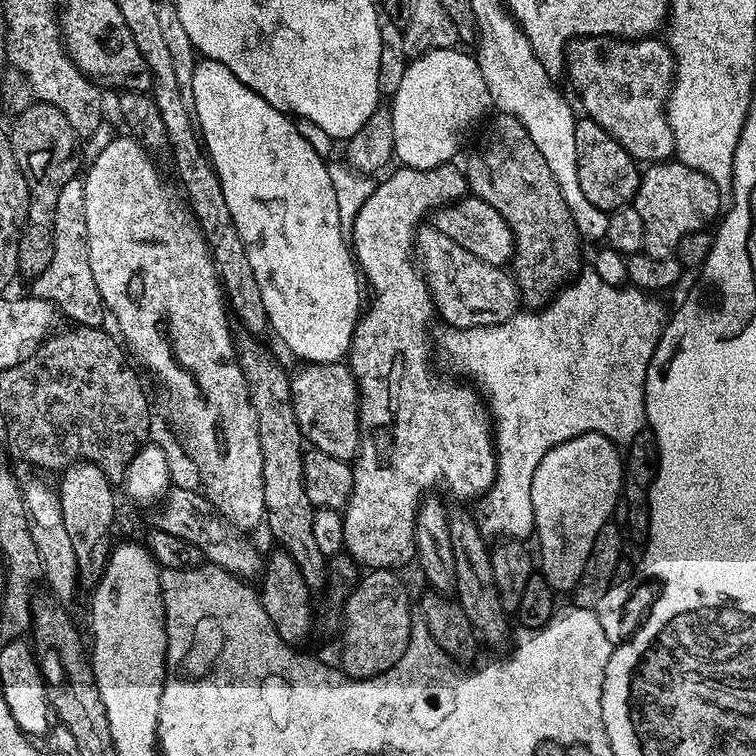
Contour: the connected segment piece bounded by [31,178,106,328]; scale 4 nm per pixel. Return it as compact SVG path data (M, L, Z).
M77 178L66 182L58 194L52 213L50 251L52 257L47 266L31 281L31 295L37 300L49 300L61 313L72 319L71 323L85 328L99 328L106 320L106 309L100 302L98 286L94 286L94 274L90 274L88 239L86 238L86 206L84 182Z

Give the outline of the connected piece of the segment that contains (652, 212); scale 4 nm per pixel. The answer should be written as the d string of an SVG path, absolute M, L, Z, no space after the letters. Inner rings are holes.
M679 162L647 165L640 177L634 201L638 214L642 214L642 226L646 228L644 251L654 258L673 255L678 242L682 242L686 234L705 231L709 227L708 223L721 215L720 200L722 194L718 186L714 186L706 174L690 166Z

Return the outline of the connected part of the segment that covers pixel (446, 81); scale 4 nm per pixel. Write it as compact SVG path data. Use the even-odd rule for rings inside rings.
M443 48L413 57L408 63L407 70L403 72L401 85L391 97L391 125L394 129L393 155L407 168L432 169L455 159L454 156L465 140L466 134L493 105L480 64L471 53L468 55L460 51L464 50Z

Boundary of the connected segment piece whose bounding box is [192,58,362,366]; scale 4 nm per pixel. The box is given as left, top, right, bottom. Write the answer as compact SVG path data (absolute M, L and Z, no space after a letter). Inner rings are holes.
M207 58L197 59L194 66L194 82L192 83L192 89L194 90L194 123L198 129L198 135L204 145L204 150L208 154L209 160L212 161L214 170L218 174L218 178L222 182L222 195L226 198L226 207L230 209L230 218L234 218L234 226L238 226L238 234L242 234L242 242L246 246L246 255L250 258L250 267L254 269L254 278L258 278L258 287L262 289L262 303L266 305L266 314L268 315L268 322L271 331L276 331L276 336L297 356L300 360L309 360L309 365L315 366L317 364L334 364L343 361L348 355L348 347L352 341L352 335L356 329L356 322L362 315L362 300L360 304L360 284L362 288L362 276L358 271L358 265L352 255L352 249L349 241L346 239L346 230L340 224L338 218L338 198L334 194L334 186L330 182L330 174L328 173L328 164L326 160L316 153L316 148L303 136L302 133L296 129L297 121L293 117L289 116L287 112L280 112L274 106L270 106L270 102L266 102L266 98L262 98L258 94L254 94L254 90L250 90L250 86L246 86L242 82L238 82L238 78L234 78L234 74L230 74L230 70L226 70L226 66L222 66L222 62L214 62Z

